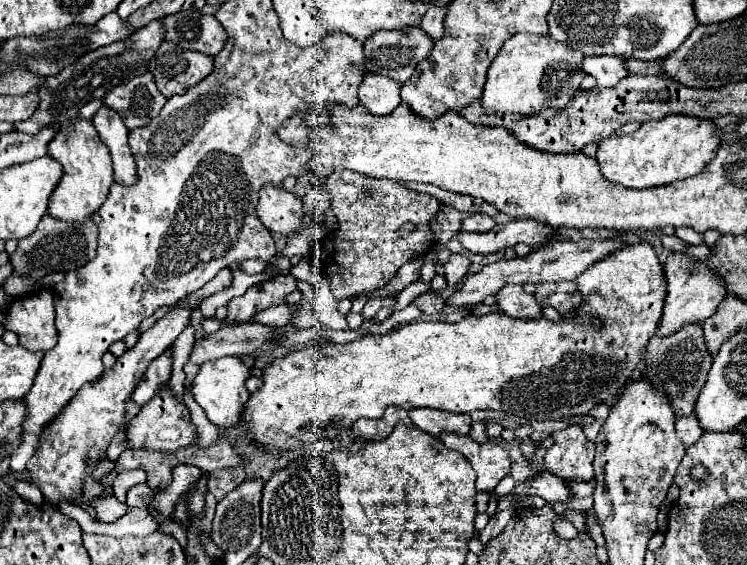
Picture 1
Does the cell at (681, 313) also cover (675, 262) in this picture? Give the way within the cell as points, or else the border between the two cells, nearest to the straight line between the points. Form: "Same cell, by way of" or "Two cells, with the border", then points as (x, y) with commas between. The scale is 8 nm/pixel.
Same cell, by way of (675, 309), (672, 278)

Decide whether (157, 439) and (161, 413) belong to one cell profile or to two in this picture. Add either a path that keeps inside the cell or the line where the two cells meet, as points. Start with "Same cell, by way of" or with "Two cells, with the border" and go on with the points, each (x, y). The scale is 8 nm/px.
Same cell, by way of (153, 424)

